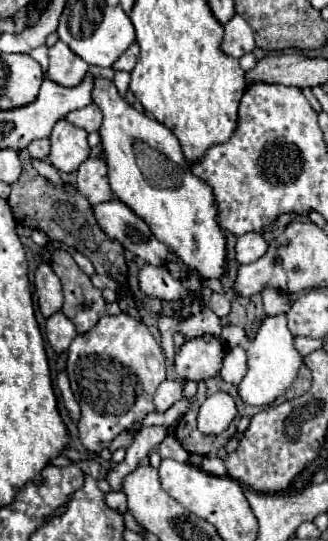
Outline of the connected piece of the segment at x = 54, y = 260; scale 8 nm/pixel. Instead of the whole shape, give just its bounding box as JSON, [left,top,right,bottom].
[51,248,105,332]

